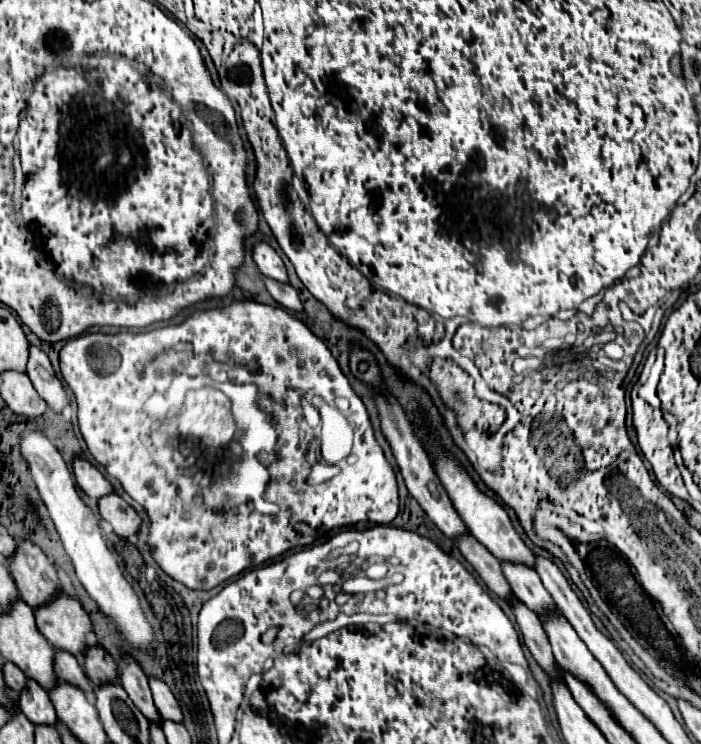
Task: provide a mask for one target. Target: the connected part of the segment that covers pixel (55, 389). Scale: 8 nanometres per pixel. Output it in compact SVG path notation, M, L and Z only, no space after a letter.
M30 347L26 375L34 383L34 389L42 399L48 403L48 407L56 413L60 413L68 403L68 393L62 385L62 381L56 377L46 353L38 347Z

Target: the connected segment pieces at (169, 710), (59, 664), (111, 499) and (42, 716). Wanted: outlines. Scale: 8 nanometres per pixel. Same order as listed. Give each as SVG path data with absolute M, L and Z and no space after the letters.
M148 675L148 685L150 685L150 691L152 691L152 699L154 699L154 705L158 709L158 713L164 717L164 719L172 719L172 721L182 721L182 707L178 705L178 701L174 699L174 695L170 693L168 685L158 679L158 677L152 677Z
M60 649L54 651L54 673L58 675L58 679L74 683L80 689L84 689L86 693L92 691L92 687L86 683L86 675L82 671L80 661L72 653L66 653L66 651L60 651Z
M116 493L100 497L98 499L98 511L100 511L102 519L108 521L112 525L114 533L120 537L134 535L140 527L140 517L136 515L136 511Z
M26 679L26 687L18 693L18 707L32 723L54 725L58 721L46 691L34 679Z

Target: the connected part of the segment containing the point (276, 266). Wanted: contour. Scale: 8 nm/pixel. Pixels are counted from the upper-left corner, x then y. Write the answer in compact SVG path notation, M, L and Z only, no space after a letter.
M254 243L250 247L250 255L252 255L252 259L254 259L254 263L256 263L256 267L260 269L262 275L266 275L266 277L270 277L274 281L280 281L280 283L282 281L288 283L284 263L282 263L282 259L276 255L276 251L270 245Z

